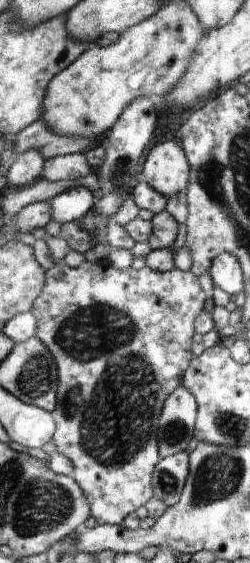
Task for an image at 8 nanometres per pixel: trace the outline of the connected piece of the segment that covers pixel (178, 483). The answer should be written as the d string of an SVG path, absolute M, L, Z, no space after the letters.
M185 451L162 458L153 474L154 497L166 503L167 508L179 502L189 474L189 456Z

